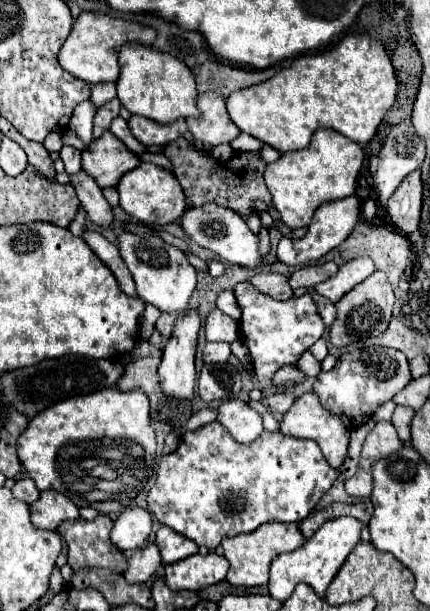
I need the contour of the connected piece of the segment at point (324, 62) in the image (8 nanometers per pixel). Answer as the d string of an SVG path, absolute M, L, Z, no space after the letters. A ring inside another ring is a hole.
M348 34L334 48L326 52L318 52L318 54L304 54L292 60L290 66L282 68L270 80L230 94L226 100L226 106L228 106L228 114L232 122L242 132L262 140L264 144L280 152L290 152L290 150L306 148L310 144L312 134L318 128L334 128L358 144L370 142L384 114L394 104L396 90L398 90L398 82L396 82L394 66L382 42L366 34Z

